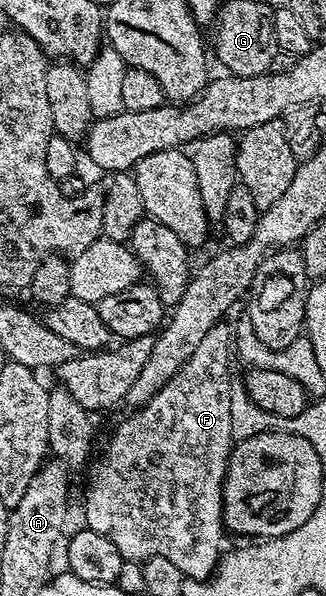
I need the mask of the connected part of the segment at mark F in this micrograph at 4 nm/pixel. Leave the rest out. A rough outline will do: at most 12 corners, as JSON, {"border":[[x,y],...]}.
{"border":[[232,326],[121,421],[87,521],[124,561],[225,555]]}

